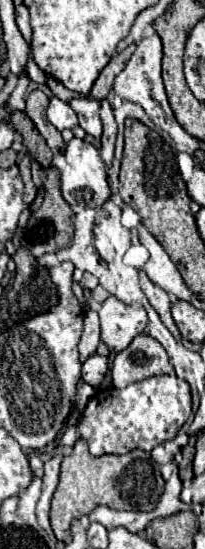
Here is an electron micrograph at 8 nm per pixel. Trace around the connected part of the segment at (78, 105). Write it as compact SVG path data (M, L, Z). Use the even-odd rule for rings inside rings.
M85 96L85 98L73 98L73 100L69 100L69 106L77 112L79 126L87 134L91 134L95 138L101 138L101 128L103 126L101 126L101 118L99 118L99 102L95 98Z

